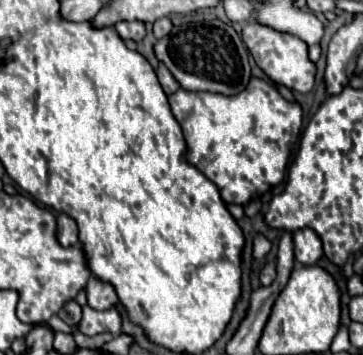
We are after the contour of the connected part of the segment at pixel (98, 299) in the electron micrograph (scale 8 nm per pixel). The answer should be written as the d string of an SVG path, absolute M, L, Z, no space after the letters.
M95 276L89 278L85 292L87 292L89 306L95 308L95 310L107 310L107 308L117 304L115 288L109 282L103 282L103 280L95 278Z

